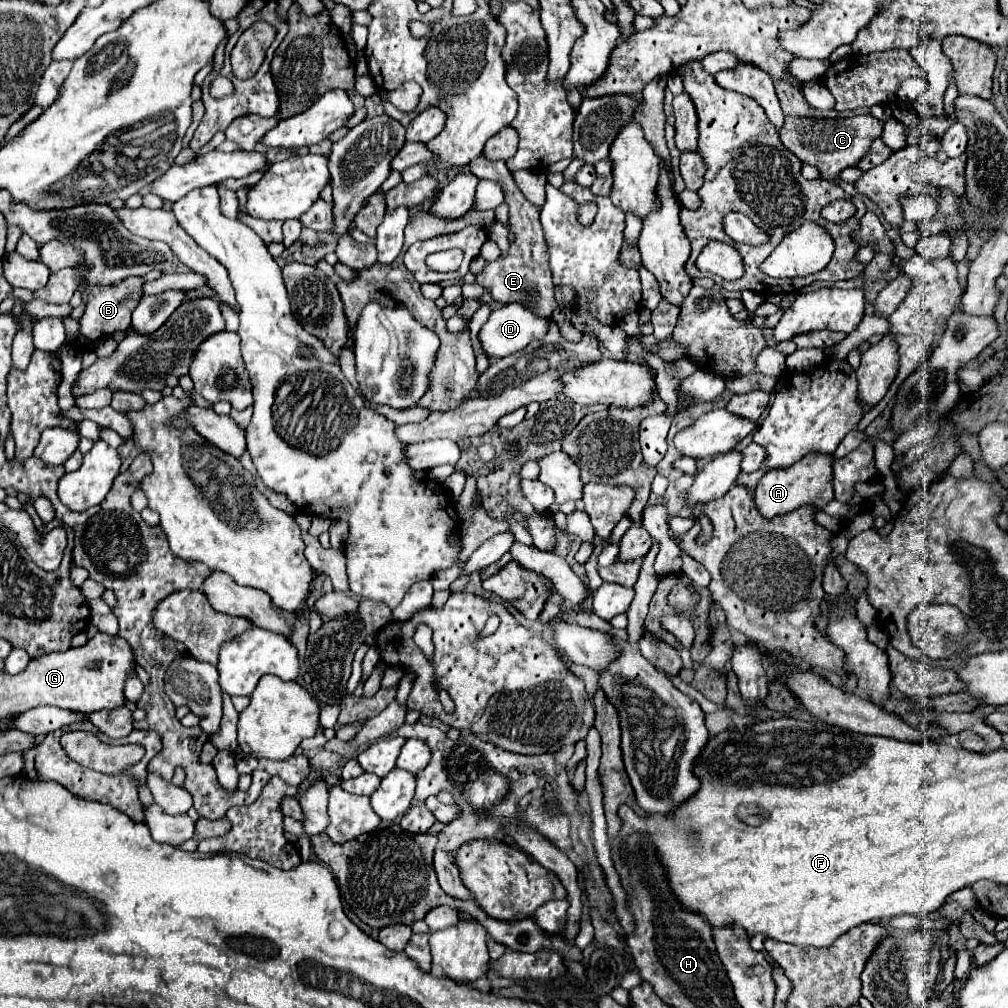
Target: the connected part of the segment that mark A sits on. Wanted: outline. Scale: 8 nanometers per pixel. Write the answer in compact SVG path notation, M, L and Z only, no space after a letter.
M810 454L810 458L802 458L802 462L796 462L790 470L768 470L754 488L754 506L762 518L772 520L804 504L818 502L818 506L824 506L832 500L832 494L832 456L822 458L822 454Z

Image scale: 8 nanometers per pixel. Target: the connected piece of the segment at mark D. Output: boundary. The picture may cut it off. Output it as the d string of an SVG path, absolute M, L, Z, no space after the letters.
M508 304L492 310L488 322L478 332L478 340L488 358L504 358L524 350L532 340L542 338L548 324L548 318L538 318L518 304Z

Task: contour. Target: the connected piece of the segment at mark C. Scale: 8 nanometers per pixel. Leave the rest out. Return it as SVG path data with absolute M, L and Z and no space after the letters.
M870 114L824 120L824 118L800 118L800 116L784 116L784 124L778 130L782 144L796 154L804 164L812 164L820 170L822 178L834 180L836 174L848 166L854 166L858 158L866 156L872 142L880 138L884 122L876 120Z

